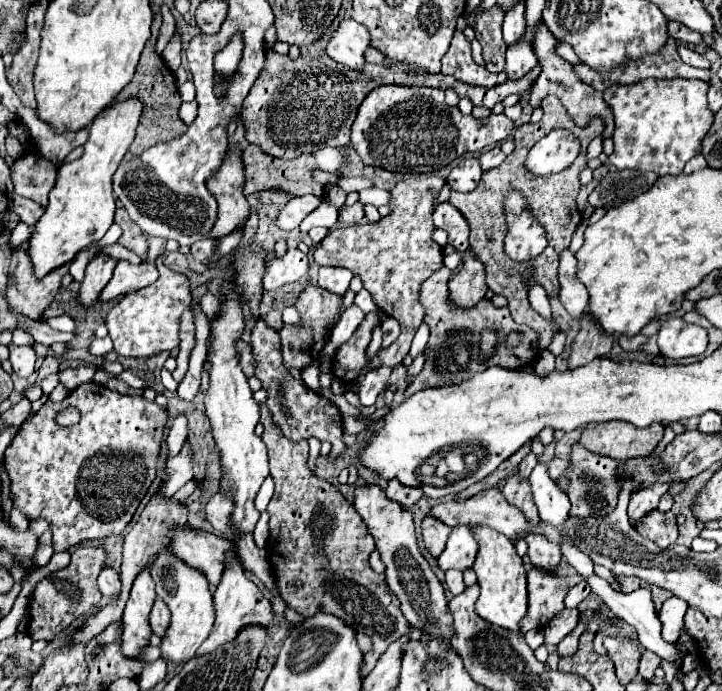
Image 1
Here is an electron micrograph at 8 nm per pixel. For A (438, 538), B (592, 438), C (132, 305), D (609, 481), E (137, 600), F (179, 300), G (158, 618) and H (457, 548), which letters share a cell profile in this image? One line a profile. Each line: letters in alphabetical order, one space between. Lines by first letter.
A
B
C F
D
E
G
H

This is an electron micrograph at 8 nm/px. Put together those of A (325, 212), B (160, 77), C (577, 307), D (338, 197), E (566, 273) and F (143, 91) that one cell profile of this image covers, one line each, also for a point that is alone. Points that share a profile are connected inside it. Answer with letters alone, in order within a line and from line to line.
A
B F
C E
D

